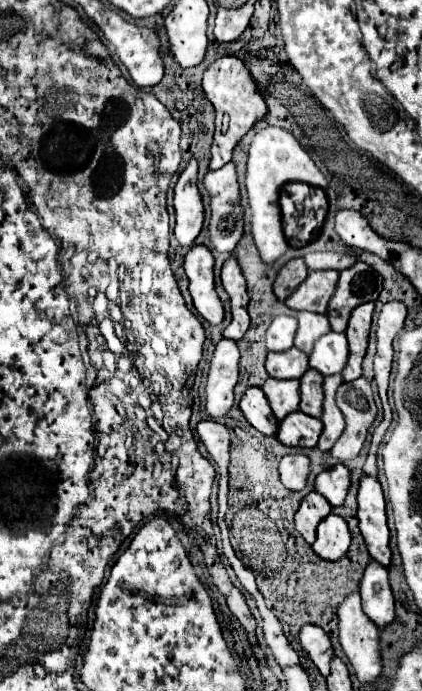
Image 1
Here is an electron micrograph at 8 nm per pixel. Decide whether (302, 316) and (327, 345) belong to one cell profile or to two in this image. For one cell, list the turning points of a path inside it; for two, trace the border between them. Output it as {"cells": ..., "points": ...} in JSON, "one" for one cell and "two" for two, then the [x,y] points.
{"cells":"two","points":[[308,356],[311,354],[311,351],[313,350],[314,344],[317,342],[317,339],[325,335],[325,333],[329,333],[329,331],[332,330]]}

